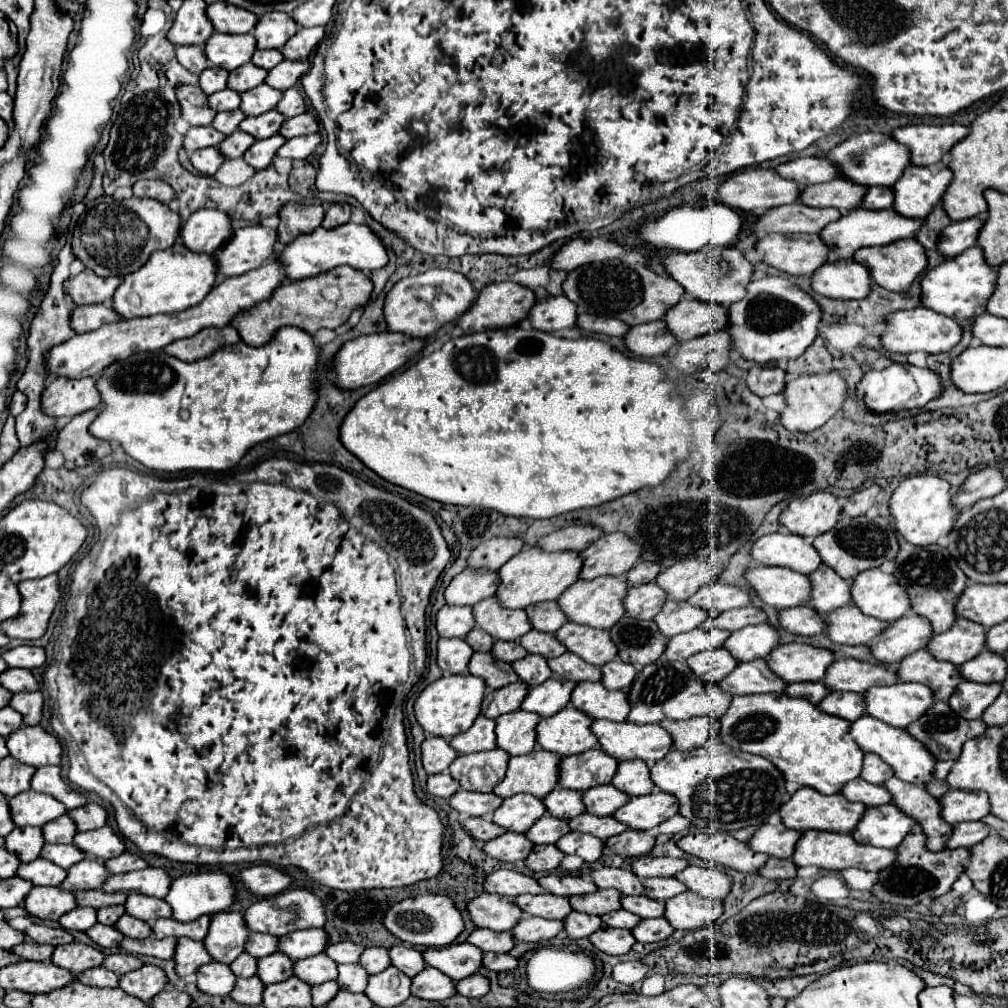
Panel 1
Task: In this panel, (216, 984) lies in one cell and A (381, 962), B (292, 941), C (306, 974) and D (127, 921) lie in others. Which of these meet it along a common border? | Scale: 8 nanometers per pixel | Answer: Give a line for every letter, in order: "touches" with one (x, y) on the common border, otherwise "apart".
A: apart
B: apart
C: apart
D: apart

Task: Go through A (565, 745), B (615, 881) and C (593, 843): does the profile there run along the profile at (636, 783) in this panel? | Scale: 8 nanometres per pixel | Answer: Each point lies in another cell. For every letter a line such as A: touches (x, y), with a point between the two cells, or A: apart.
A: apart
B: apart
C: apart

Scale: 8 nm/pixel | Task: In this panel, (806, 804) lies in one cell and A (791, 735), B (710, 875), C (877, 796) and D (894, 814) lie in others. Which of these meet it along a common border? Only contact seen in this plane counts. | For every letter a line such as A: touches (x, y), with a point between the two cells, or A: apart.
A: touches (820, 791)
B: apart
C: touches (853, 801)
D: touches (859, 821)

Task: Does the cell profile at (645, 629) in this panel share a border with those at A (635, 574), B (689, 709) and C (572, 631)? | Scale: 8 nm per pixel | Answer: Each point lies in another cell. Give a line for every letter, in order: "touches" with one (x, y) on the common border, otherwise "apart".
A: apart
B: touches (654, 661)
C: touches (613, 642)

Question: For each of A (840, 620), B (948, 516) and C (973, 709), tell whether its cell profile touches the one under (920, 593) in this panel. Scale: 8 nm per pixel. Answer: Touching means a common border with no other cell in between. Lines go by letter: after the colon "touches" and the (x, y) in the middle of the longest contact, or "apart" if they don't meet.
A: apart
B: touches (912, 543)
C: apart

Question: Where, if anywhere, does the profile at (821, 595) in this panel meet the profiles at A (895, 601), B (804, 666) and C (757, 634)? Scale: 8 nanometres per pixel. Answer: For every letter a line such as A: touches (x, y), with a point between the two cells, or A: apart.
A: touches (851, 593)
B: apart
C: apart

